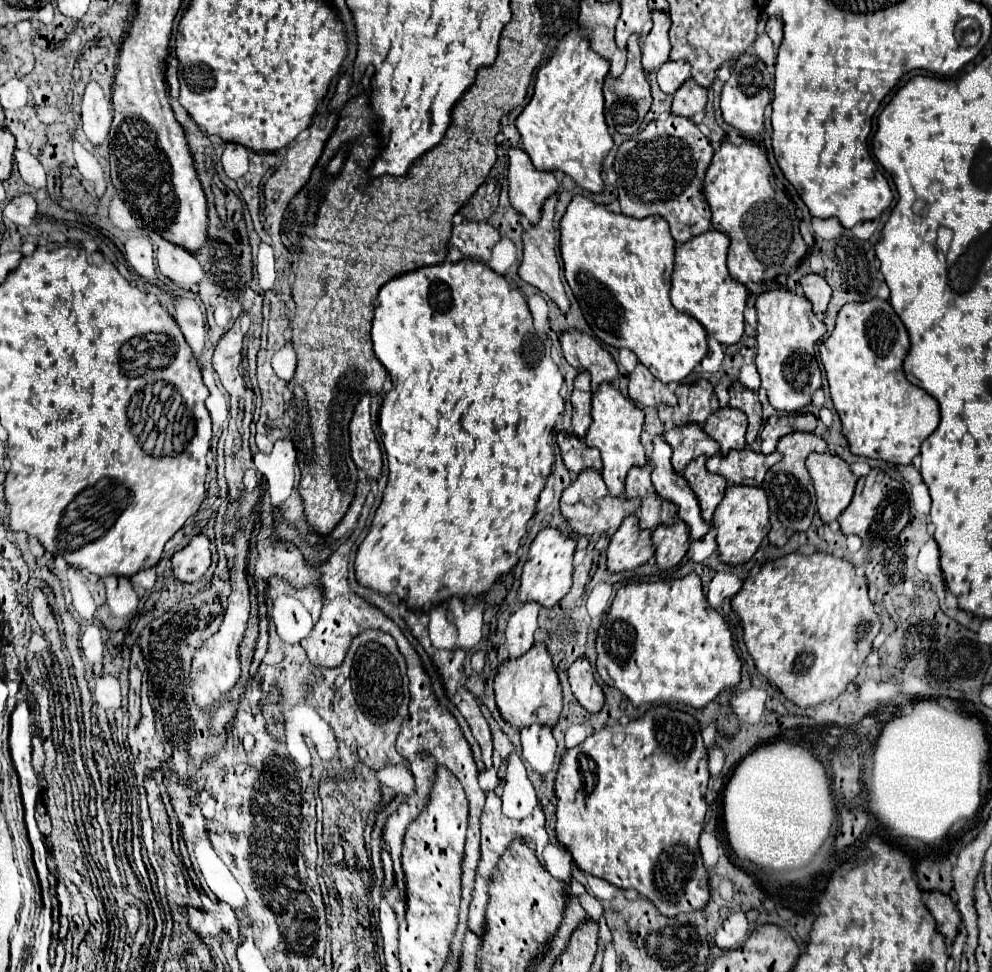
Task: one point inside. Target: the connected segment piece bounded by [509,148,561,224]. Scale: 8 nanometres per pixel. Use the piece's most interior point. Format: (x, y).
(528, 187)

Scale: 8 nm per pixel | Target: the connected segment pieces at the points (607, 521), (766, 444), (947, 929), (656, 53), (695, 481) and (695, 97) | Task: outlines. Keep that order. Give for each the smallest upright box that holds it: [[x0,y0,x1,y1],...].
[[561,470,631,536],[761,412,817,454],[925,890,961,940],[641,12,671,72],[683,456,725,524],[671,80,707,118]]

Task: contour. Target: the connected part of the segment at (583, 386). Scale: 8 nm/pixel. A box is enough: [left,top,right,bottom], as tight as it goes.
[571,372,593,438]

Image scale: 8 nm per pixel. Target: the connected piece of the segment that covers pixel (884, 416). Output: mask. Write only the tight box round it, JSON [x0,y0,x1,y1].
[819,300,939,464]

